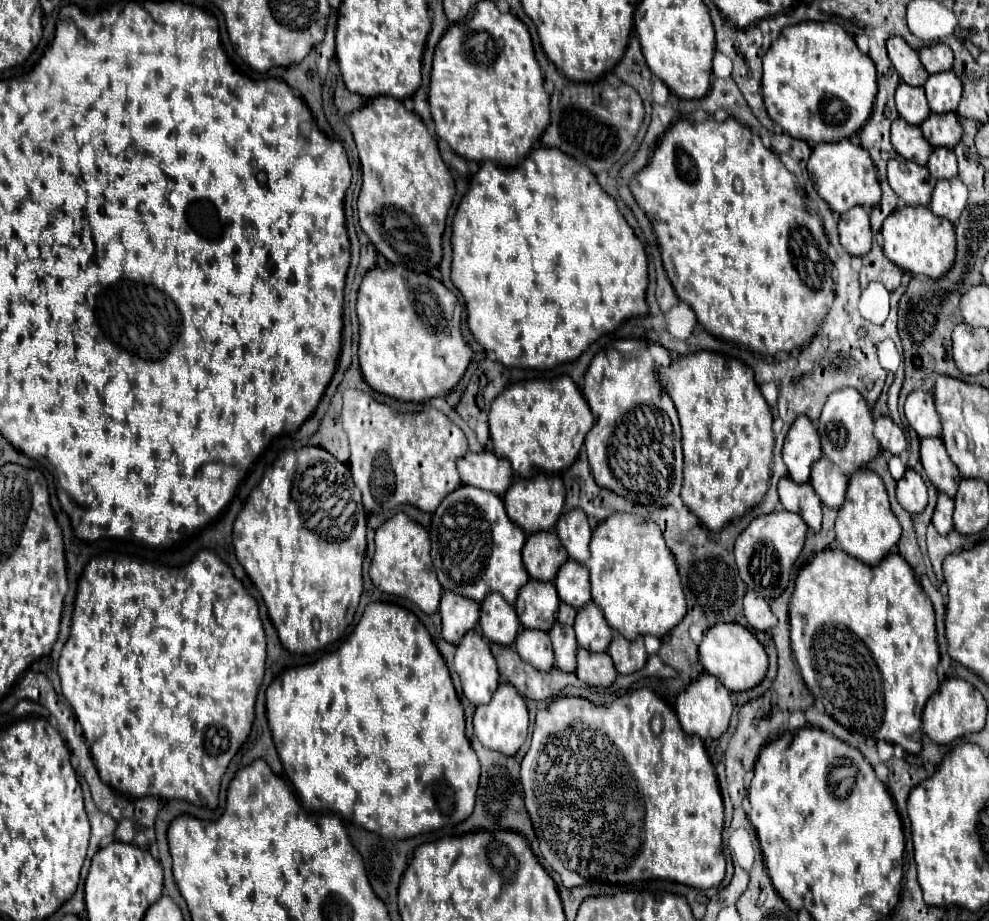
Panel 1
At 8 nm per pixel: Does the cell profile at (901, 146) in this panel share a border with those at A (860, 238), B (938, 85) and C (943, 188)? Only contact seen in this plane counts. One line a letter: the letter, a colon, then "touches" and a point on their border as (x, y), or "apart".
A: apart
B: apart
C: apart

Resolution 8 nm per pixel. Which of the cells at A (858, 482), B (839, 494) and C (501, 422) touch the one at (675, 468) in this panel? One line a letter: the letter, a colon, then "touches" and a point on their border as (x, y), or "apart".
A: apart
B: apart
C: touches (591, 413)

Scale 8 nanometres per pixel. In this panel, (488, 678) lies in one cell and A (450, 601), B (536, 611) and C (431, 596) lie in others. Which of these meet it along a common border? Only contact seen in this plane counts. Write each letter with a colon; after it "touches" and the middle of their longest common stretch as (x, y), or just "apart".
A: touches (466, 634)
B: apart
C: apart

